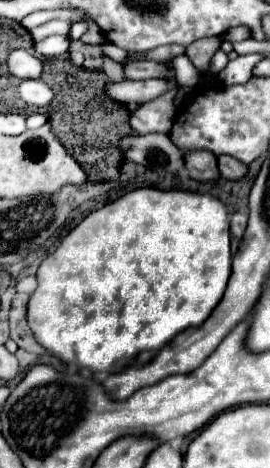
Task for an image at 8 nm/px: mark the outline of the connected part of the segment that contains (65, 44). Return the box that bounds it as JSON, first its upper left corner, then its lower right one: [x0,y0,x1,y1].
[34,36,69,58]

